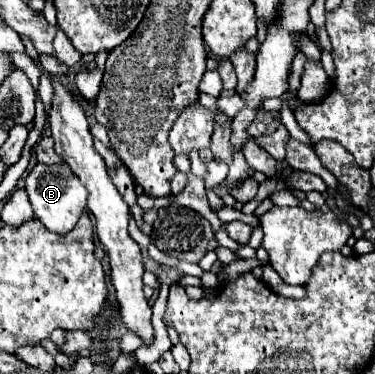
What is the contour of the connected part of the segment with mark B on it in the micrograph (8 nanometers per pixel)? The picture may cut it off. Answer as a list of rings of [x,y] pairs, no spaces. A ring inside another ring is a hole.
[[[36,164],[24,180],[24,188],[30,200],[30,206],[34,210],[34,216],[50,230],[56,234],[66,234],[70,232],[78,218],[82,216],[82,212],[86,210],[86,198],[88,198],[88,190],[82,186],[82,182],[78,182],[78,178],[72,174],[72,170],[66,164]]]

